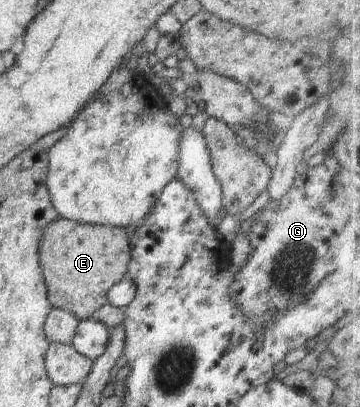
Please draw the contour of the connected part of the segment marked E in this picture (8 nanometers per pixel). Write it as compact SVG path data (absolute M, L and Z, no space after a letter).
M68 219L52 221L40 240L38 257L44 285L52 308L60 308L76 315L78 319L89 318L109 301L114 285L128 271L131 260L129 230L122 227L74 223Z

